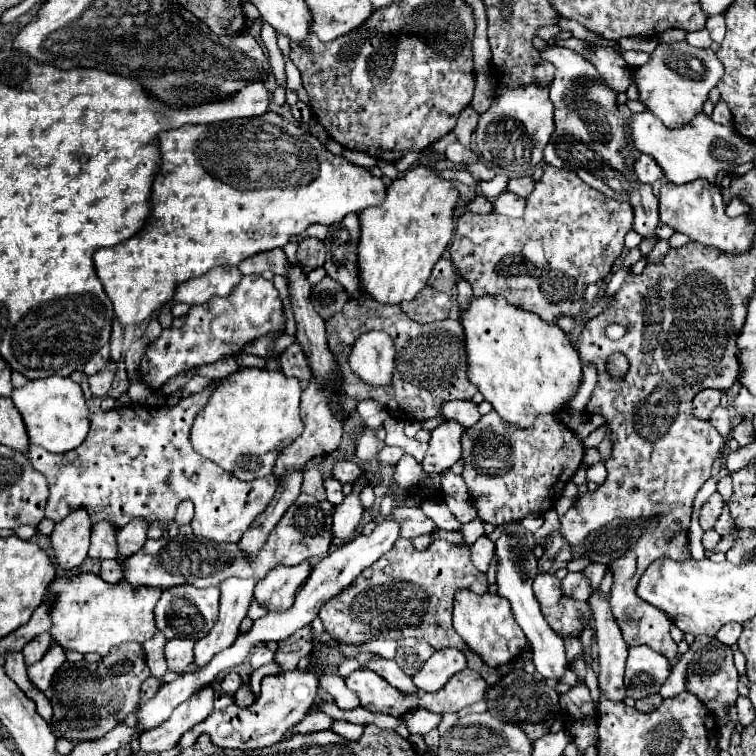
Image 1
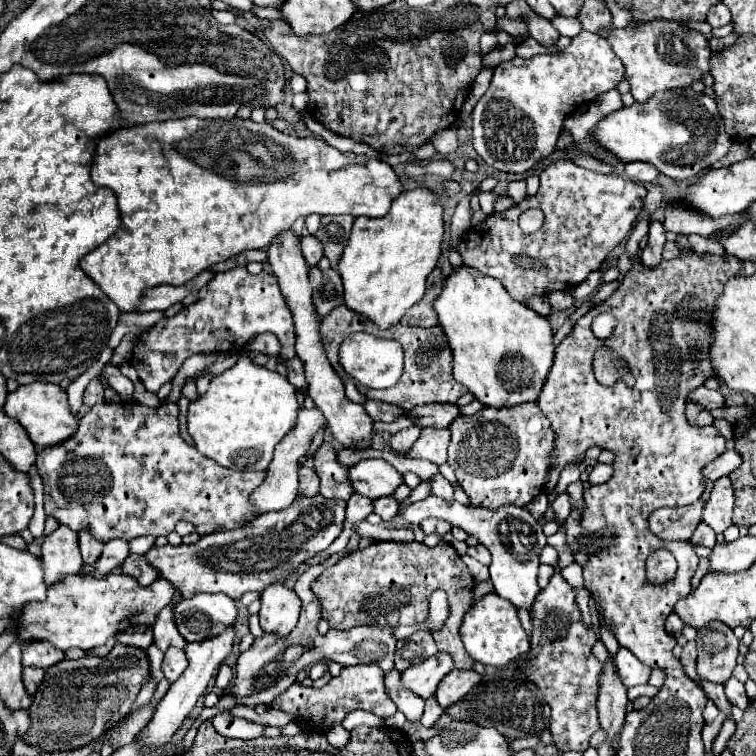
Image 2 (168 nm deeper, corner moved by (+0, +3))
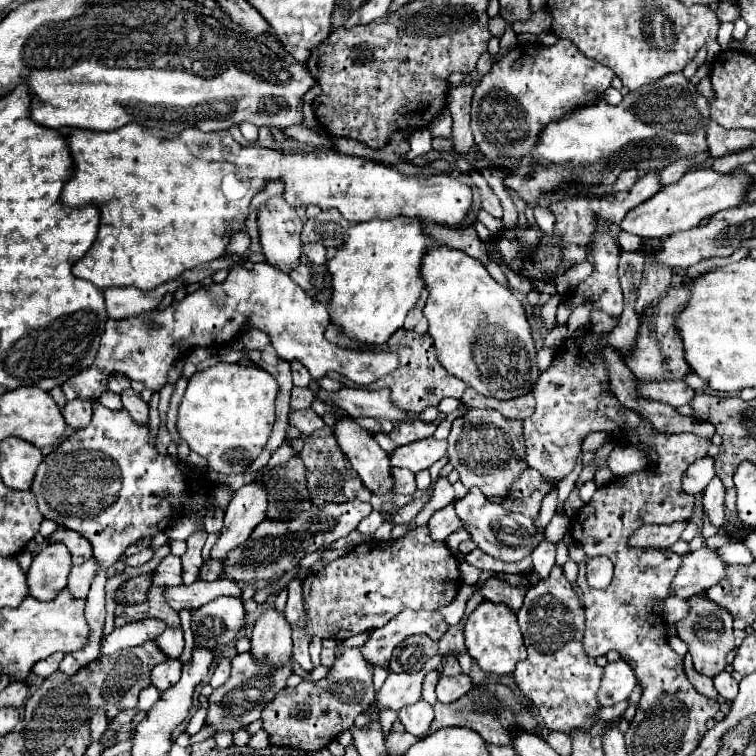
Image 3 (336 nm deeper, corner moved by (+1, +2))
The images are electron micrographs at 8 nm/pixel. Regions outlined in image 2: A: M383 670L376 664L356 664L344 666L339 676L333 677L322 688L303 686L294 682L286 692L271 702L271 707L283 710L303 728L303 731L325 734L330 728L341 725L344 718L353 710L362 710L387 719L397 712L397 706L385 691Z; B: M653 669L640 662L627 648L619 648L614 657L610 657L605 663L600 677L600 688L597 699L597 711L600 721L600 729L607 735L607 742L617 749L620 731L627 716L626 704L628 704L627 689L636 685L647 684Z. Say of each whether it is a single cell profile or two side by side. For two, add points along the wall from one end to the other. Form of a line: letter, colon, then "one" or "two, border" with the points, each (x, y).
A: one
B: two, border (613, 657), (612, 663), (615, 667), (615, 674), (626, 689)

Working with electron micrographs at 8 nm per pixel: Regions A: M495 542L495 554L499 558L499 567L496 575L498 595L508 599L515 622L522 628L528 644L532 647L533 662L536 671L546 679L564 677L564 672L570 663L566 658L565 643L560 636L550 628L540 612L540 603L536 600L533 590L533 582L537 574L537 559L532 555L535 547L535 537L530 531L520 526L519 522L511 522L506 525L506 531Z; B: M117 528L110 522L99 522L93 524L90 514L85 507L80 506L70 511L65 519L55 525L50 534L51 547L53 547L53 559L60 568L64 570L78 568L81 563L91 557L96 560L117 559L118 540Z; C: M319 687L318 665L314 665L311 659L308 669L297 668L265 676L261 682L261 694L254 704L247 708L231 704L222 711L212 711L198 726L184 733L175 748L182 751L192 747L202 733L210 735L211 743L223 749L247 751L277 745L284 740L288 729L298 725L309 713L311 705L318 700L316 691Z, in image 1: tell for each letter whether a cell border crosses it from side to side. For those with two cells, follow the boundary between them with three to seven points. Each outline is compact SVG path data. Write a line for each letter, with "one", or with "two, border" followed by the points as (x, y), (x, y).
A: one
B: two, border (93, 524), (90, 540), (87, 556)
C: one

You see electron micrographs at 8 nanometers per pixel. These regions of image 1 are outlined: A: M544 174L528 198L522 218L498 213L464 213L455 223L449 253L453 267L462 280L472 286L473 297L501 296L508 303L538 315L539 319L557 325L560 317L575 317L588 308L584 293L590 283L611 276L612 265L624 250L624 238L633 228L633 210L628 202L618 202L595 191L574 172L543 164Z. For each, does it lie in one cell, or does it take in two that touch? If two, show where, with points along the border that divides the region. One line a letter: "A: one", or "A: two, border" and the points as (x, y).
A: one

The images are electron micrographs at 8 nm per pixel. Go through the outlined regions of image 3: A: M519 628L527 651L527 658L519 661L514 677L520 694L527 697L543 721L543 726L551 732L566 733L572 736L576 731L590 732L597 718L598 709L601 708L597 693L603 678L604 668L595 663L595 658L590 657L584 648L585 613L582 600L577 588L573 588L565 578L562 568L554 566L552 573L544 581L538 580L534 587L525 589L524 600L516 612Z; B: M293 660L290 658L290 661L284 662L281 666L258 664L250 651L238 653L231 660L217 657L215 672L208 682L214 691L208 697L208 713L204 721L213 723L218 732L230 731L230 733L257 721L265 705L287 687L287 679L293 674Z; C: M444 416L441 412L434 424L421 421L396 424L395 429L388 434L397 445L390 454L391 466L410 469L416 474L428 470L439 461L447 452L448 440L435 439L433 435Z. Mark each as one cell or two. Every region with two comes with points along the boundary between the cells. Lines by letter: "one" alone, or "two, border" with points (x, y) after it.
A: one
B: two, border (230, 660), (230, 675), (224, 683), (214, 688)
C: two, border (432, 436), (424, 436), (407, 444), (397, 446)

